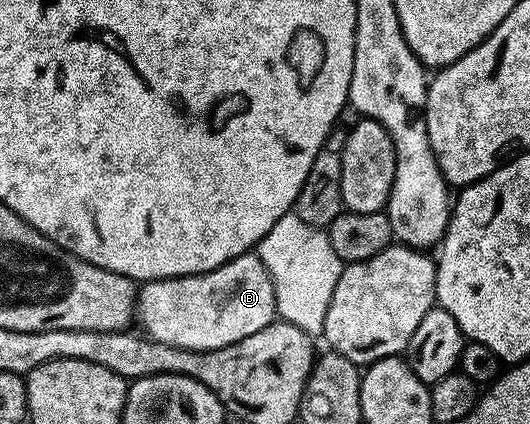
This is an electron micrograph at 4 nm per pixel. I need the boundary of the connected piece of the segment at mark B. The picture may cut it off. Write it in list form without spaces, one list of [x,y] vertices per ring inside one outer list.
[[[251,251],[206,274],[141,283],[134,312],[143,335],[171,348],[209,352],[242,342],[277,319],[274,282],[259,255]]]

